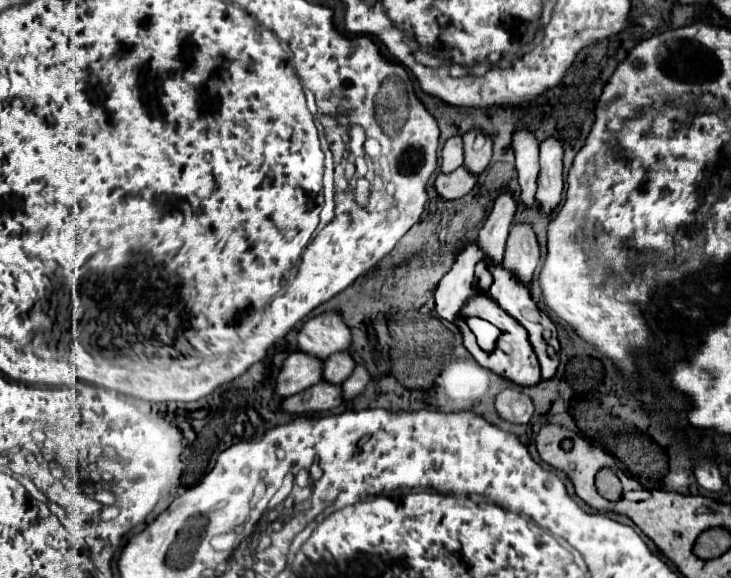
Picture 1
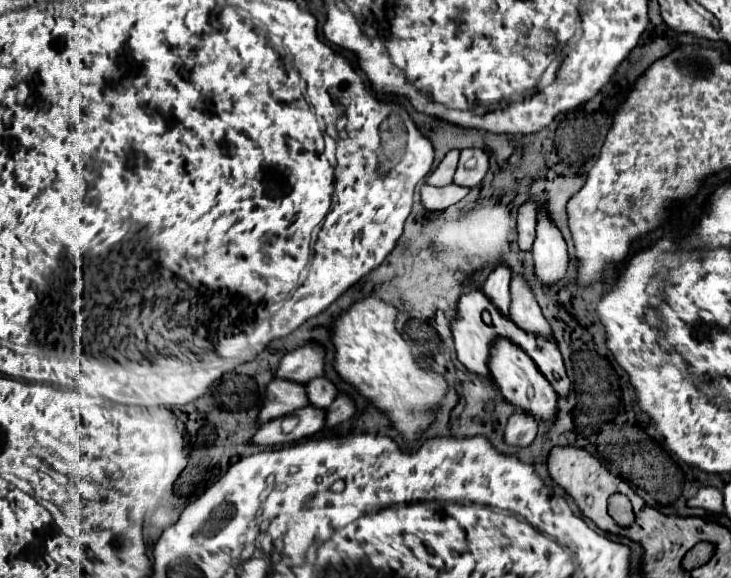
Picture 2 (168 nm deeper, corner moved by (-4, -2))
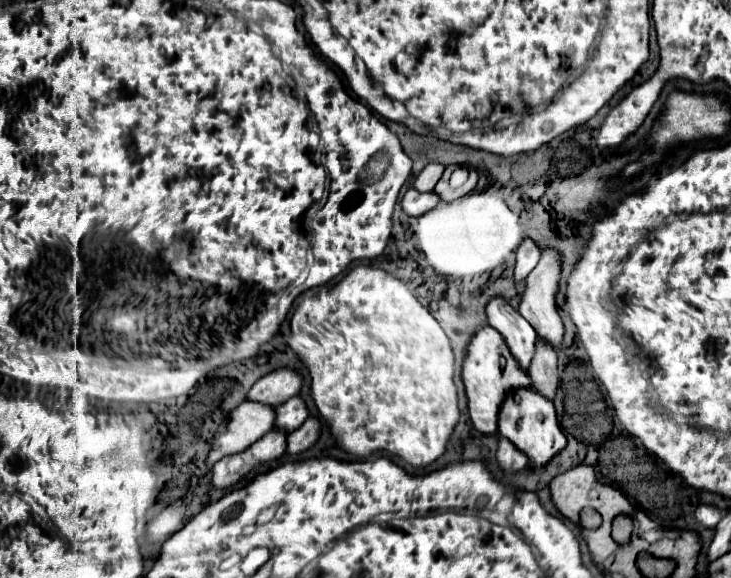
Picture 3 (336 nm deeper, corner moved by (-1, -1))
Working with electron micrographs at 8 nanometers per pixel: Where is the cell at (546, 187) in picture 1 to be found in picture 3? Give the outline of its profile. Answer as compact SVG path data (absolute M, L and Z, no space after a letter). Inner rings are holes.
M551 247L541 249L541 259L535 265L535 269L527 275L525 293L519 303L519 313L531 323L537 335L543 335L555 349L561 345L561 339L563 339L563 323L561 323L557 305L555 305L555 295L559 291L559 279L561 279L561 253L557 253Z

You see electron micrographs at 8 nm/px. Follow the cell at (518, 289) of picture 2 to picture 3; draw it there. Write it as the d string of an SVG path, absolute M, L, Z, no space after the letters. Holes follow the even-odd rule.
M537 337L535 341L535 355L531 359L529 373L531 373L531 379L535 379L535 391L553 399L559 385L557 353L543 337Z

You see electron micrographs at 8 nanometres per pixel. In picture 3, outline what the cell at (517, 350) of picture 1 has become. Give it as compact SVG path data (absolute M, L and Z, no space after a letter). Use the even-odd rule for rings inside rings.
M529 387L513 389L507 395L507 399L503 401L501 413L499 413L499 435L507 437L513 445L519 445L519 449L523 453L527 453L527 457L531 459L533 467L541 467L541 465L549 463L551 457L557 455L567 443L567 439L559 427L553 401L547 401L547 397L543 397L541 393L537 393L535 389L529 389Z

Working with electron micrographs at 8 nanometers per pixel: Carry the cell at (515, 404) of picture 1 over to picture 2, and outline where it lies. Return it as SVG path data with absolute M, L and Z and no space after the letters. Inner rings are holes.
M514 410L504 432L504 442L510 446L530 446L536 438L536 430L538 424L534 418L530 418L524 410Z

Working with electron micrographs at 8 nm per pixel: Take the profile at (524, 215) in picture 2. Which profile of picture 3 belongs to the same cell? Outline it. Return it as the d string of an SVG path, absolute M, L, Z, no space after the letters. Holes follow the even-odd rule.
M525 237L517 249L517 265L515 265L515 281L523 281L527 273L537 265L539 249L531 237Z

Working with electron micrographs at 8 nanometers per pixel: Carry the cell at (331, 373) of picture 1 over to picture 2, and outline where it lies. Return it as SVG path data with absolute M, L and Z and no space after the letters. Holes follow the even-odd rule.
M320 376L320 378L314 378L312 382L306 384L306 394L308 394L308 400L314 408L326 410L336 396L336 386L328 378Z

